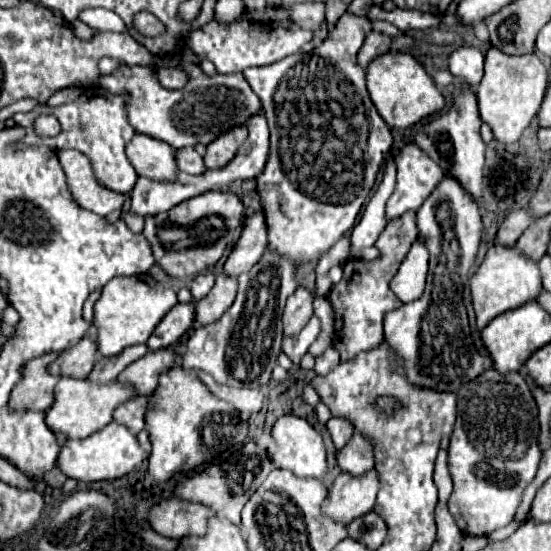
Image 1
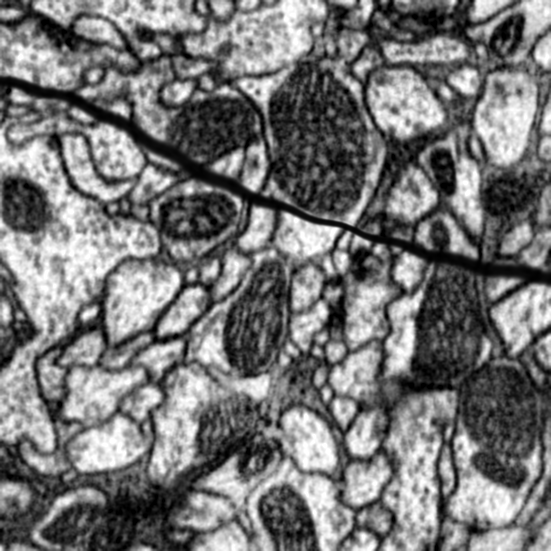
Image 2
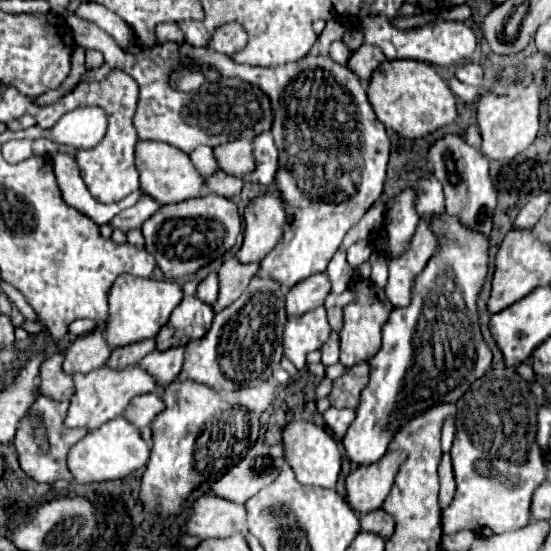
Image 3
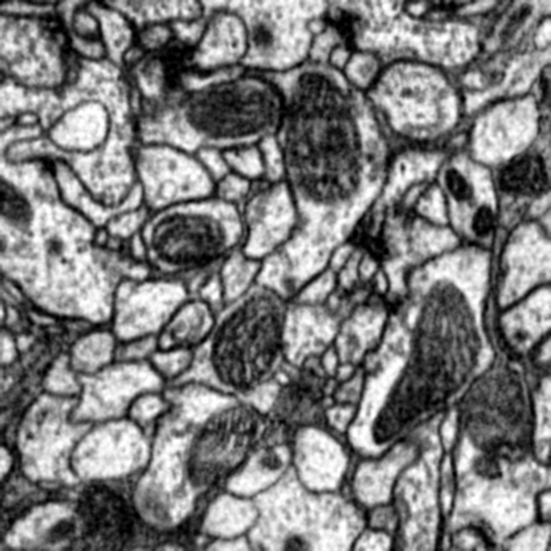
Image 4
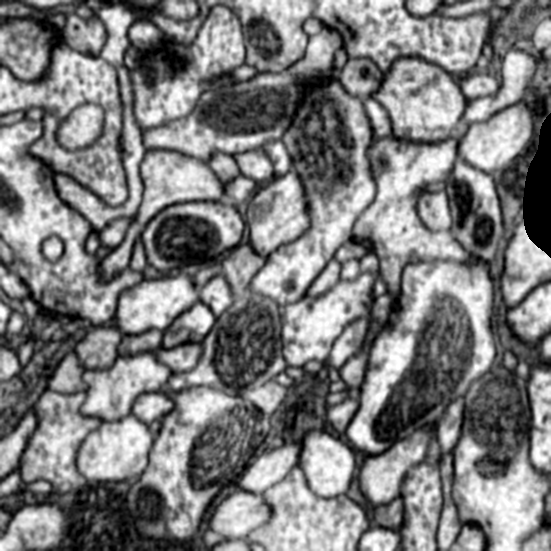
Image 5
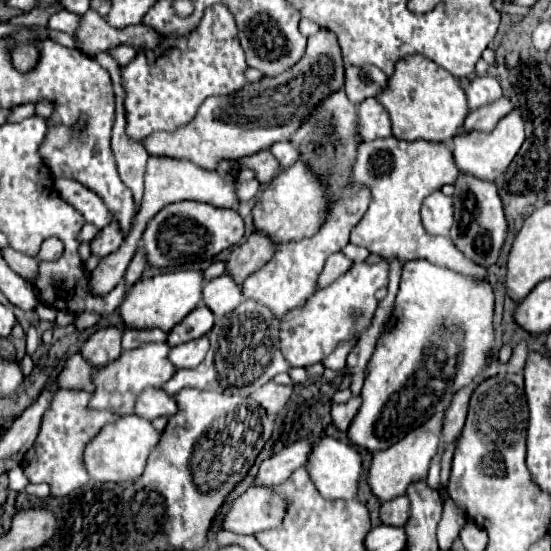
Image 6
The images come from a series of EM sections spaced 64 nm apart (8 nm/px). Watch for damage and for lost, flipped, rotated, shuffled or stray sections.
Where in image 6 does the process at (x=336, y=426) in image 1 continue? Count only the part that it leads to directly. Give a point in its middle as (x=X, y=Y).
(x=343, y=414)

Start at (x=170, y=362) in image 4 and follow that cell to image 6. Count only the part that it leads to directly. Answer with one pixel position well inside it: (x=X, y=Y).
(x=186, y=356)

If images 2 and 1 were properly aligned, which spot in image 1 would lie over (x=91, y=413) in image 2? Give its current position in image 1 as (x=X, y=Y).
(x=89, y=421)

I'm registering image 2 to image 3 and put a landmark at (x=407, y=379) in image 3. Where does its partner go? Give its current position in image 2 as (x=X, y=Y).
(x=411, y=366)

